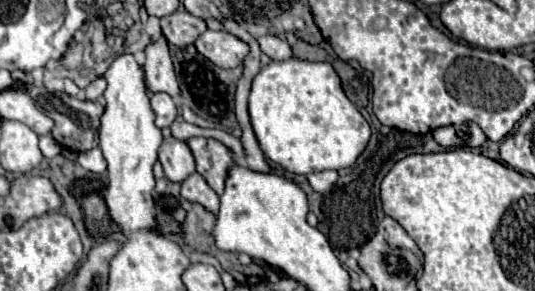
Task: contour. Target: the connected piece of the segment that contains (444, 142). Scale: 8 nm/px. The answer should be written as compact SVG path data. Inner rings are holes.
M438 127L438 129L434 131L434 139L436 139L436 143L442 145L444 149L460 147L460 145L462 145L462 141L458 139L454 127Z

